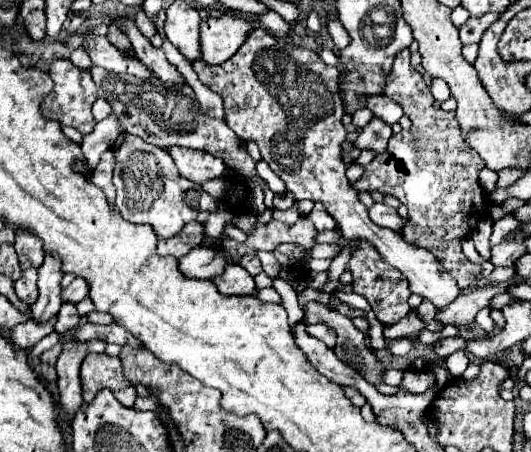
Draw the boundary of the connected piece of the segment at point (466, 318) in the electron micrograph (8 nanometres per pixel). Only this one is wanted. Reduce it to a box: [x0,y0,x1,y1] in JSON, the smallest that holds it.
[436,283,508,325]

